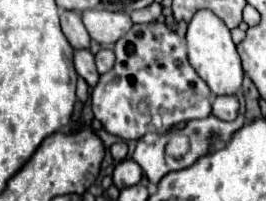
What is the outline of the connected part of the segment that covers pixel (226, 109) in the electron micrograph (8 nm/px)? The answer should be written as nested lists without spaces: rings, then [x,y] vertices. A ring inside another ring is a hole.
[[[219,95],[213,101],[213,115],[223,121],[233,121],[239,113],[239,101],[235,95]]]

